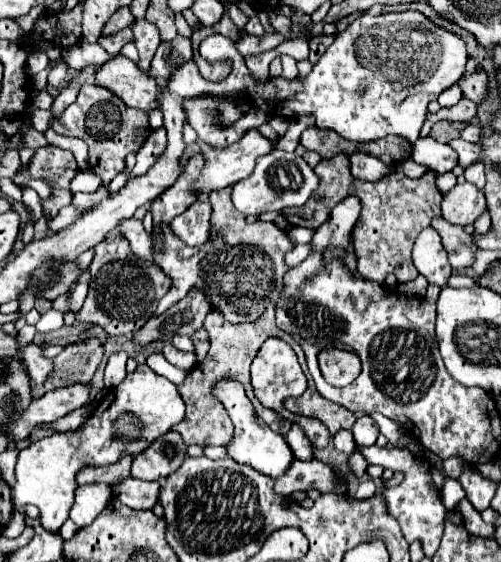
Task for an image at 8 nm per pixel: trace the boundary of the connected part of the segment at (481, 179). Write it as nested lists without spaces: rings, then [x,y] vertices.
[[[471,164],[467,170],[465,170],[465,180],[483,188],[485,186],[485,168],[481,164]]]

